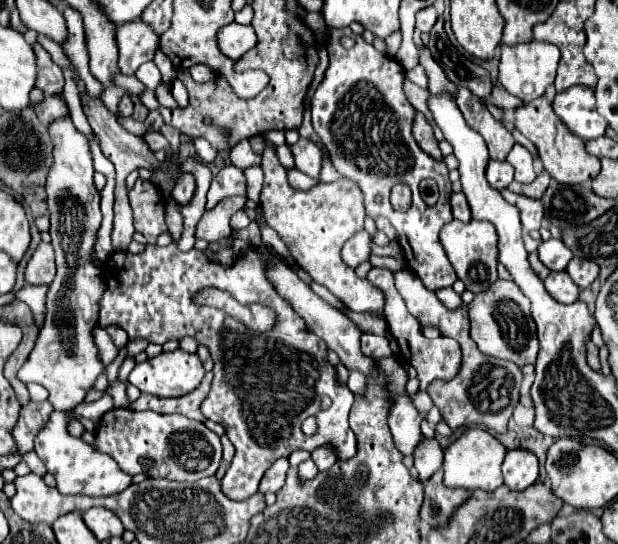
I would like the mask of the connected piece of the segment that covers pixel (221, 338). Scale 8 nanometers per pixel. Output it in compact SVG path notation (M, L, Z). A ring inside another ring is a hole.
M170 243L166 247L148 245L146 251L140 255L134 255L130 251L122 251L122 253L118 251L110 259L104 261L106 291L98 303L100 327L104 327L104 329L110 325L122 327L128 333L130 341L146 339L148 343L164 345L170 339L194 337L198 341L198 345L208 347L212 361L214 361L214 369L212 369L214 379L212 379L210 393L202 401L200 409L206 419L212 419L226 429L228 439L236 447L232 465L228 467L226 475L222 477L222 491L230 499L238 499L238 501L254 495L258 491L258 483L260 483L262 475L266 473L266 469L272 467L272 463L276 459L288 457L294 449L314 451L316 447L330 443L338 449L338 459L350 459L352 455L356 455L356 435L352 433L352 429L348 425L348 413L354 403L354 395L338 379L336 369L328 363L328 347L324 345L324 341L318 335L314 335L312 331L308 331L304 319L300 319L300 315L296 315L294 307L288 305L288 301L284 301L284 297L280 297L280 293L276 293L270 279L266 277L266 267L268 267L268 263L264 262L264 255L262 255L260 247L250 247L246 251L246 255L238 257L232 265L214 263L208 259L206 251L198 251L198 249L182 253L174 243ZM206 285L226 289L230 295L234 295L234 299L238 303L244 303L244 305L260 303L260 305L270 307L278 315L274 327L266 333L258 333L258 331L248 329L240 321L236 321L234 325L228 323L226 321L228 317L224 311L194 305L190 301L190 297ZM324 395L328 395L332 399L332 405L328 411L320 409L320 399ZM310 415L316 415L316 423L318 423L318 431L312 437L304 435L300 429L302 421Z

